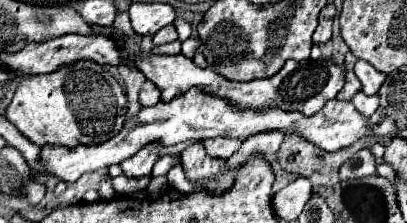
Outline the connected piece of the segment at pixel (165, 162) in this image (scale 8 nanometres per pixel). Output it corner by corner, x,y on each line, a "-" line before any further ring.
171,154
161,156
161,158
155,162
155,168
153,168
151,176
165,176
175,162
181,162
181,154
179,154
179,158
175,158
175,156
171,156

